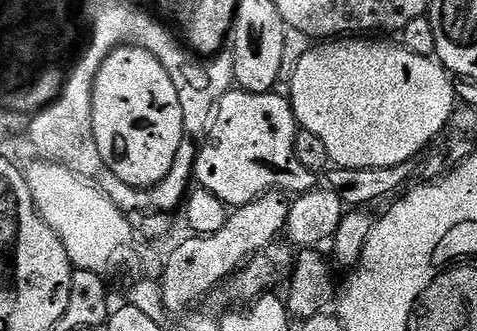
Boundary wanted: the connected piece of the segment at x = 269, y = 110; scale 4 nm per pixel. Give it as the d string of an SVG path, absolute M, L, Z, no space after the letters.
M239 88L226 92L214 109L210 134L198 148L193 174L197 187L208 190L231 209L244 206L266 192L301 194L316 187L315 173L304 170L304 166L300 166L294 157L294 139L298 136L300 125L290 108L290 101L285 95L276 93L245 92Z

